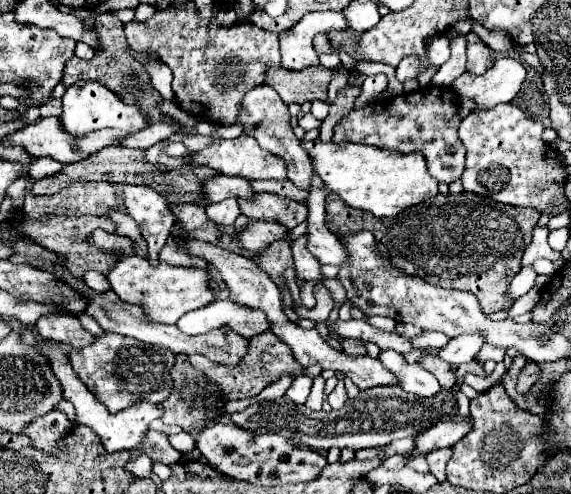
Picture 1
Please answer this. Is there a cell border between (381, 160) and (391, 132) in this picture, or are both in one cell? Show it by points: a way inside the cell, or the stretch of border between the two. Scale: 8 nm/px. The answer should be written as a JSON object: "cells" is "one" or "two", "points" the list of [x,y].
{"cells":"two","points":[[345,144],[350,142],[371,145],[380,149],[396,151],[396,153],[402,155],[420,152],[425,157]]}

